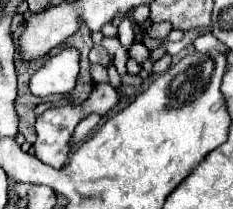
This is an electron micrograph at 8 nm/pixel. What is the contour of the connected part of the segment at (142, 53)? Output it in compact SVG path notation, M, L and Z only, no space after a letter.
M134 42L132 44L132 48L128 50L128 54L130 54L130 58L134 58L140 66L146 62L146 58L150 56L150 50L144 46L144 44L138 44L138 42Z

